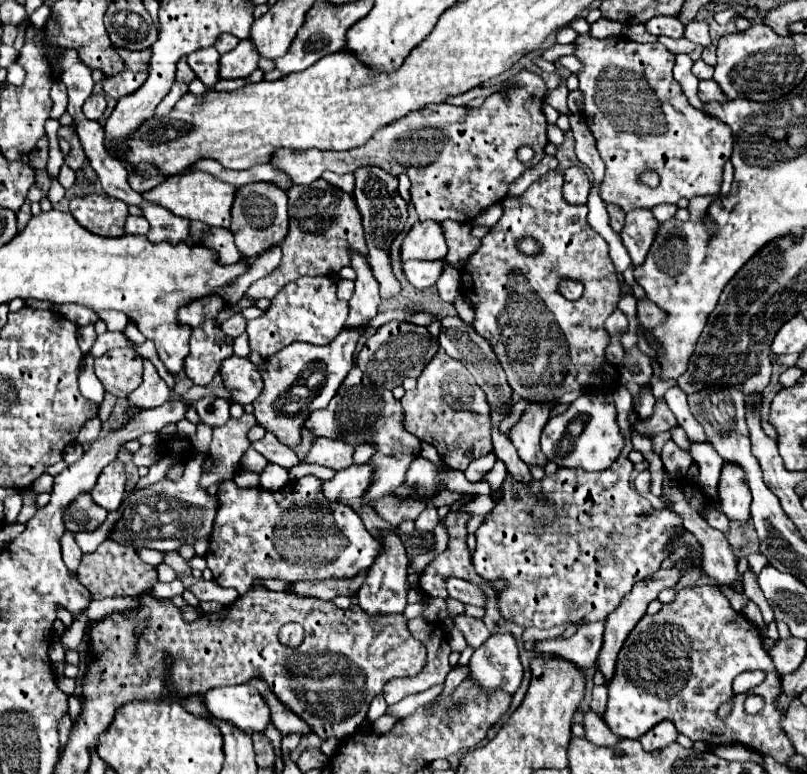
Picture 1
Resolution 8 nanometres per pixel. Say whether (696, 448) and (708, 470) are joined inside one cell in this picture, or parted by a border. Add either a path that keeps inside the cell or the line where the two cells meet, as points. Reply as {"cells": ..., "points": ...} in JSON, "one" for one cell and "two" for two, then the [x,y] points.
{"cells":"one","points":[[715,464],[709,471]]}

